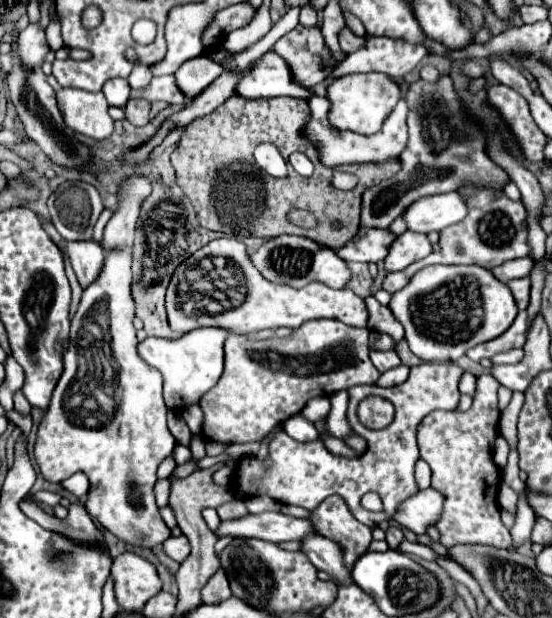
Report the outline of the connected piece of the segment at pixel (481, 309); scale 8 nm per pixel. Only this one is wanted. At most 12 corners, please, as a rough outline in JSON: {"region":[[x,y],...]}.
{"region":[[429,265],[389,309],[423,361],[457,361],[517,317],[489,269]]}

